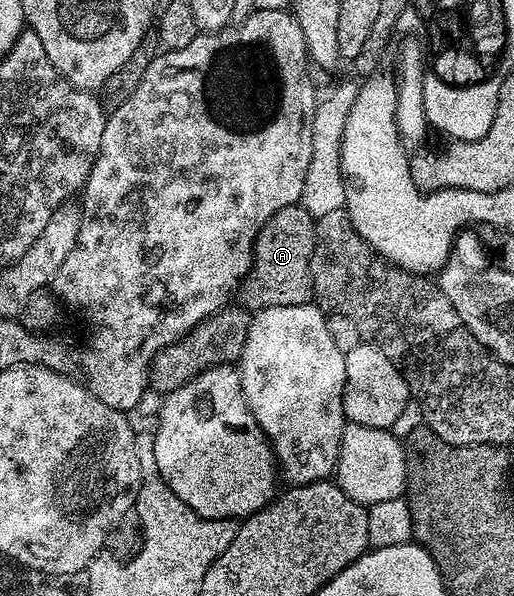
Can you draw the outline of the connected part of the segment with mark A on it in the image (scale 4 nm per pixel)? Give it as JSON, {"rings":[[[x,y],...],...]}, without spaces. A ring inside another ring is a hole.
{"rings":[[[288,206],[263,226],[253,249],[253,267],[239,287],[239,302],[246,310],[256,312],[280,306],[304,306],[313,293],[309,279],[311,256],[315,248],[316,221],[301,206]]]}

